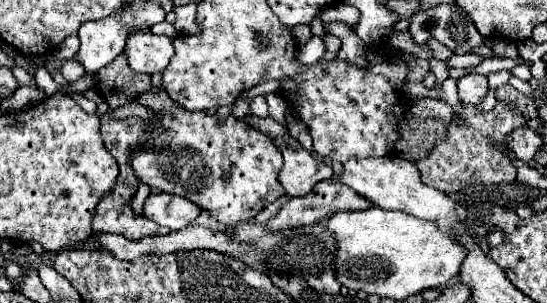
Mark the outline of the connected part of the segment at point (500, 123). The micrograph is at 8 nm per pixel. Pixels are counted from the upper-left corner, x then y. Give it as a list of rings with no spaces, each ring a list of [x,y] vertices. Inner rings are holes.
[[[497,102],[497,106],[489,112],[483,112],[477,106],[461,104],[451,118],[447,128],[447,140],[441,144],[437,142],[431,154],[419,160],[417,170],[421,172],[421,182],[443,190],[447,194],[461,192],[467,186],[491,186],[501,182],[515,182],[517,168],[509,158],[509,146],[505,138],[515,130],[527,126],[525,116],[513,104]]]

